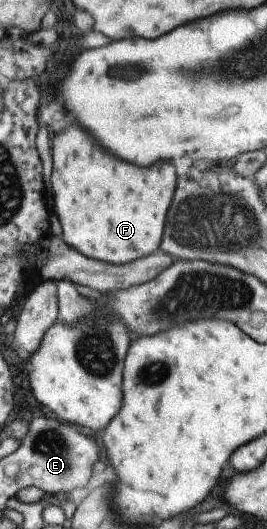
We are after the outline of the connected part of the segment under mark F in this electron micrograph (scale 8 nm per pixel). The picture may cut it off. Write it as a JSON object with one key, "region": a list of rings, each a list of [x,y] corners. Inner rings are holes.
{"region":[[[69,125],[65,131],[53,137],[51,141],[51,191],[53,191],[53,207],[61,225],[61,239],[67,247],[71,247],[91,259],[121,265],[129,263],[137,257],[149,255],[159,247],[163,235],[165,213],[171,203],[171,195],[175,189],[175,171],[169,163],[157,163],[147,169],[137,169],[129,163],[121,163],[119,159],[103,153],[87,135],[75,125]]]}

